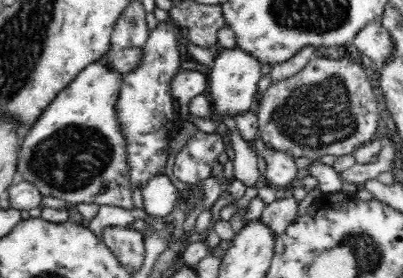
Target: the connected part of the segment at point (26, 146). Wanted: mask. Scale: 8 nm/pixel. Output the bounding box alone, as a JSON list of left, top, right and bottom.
[16,60,135,209]

